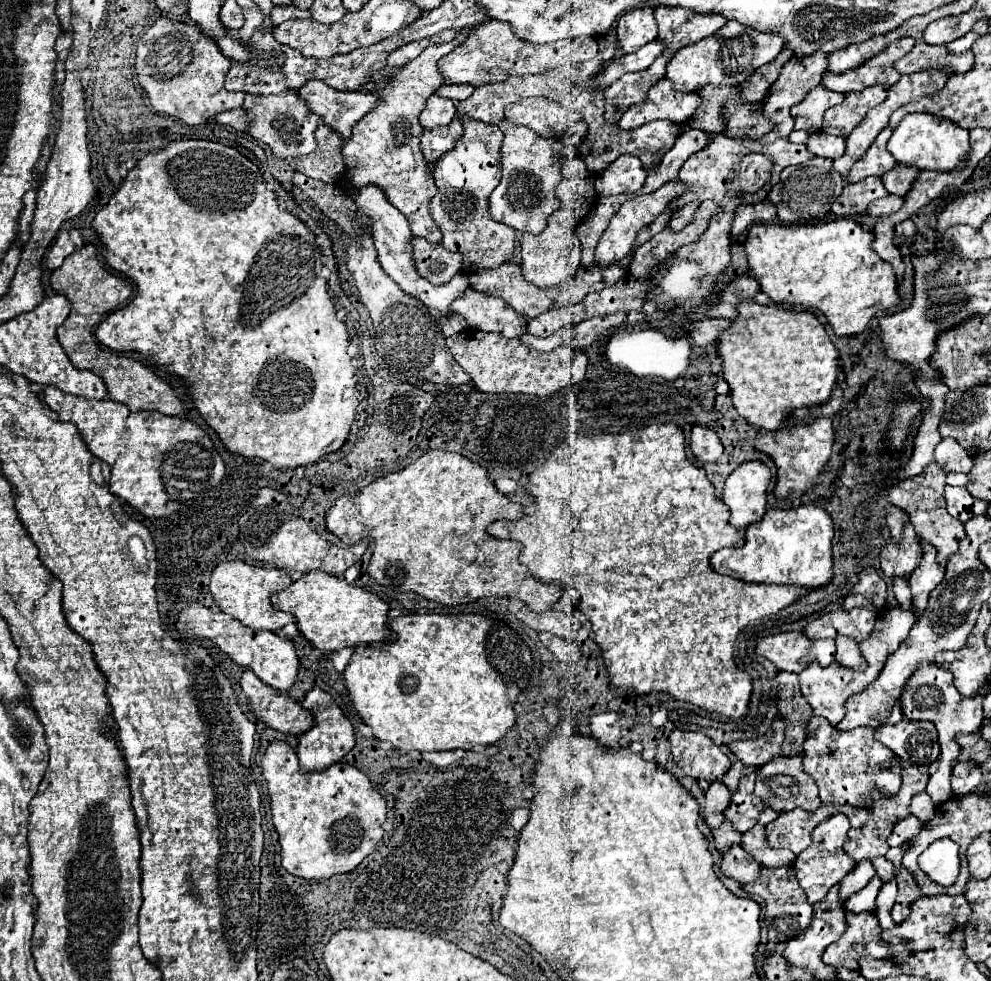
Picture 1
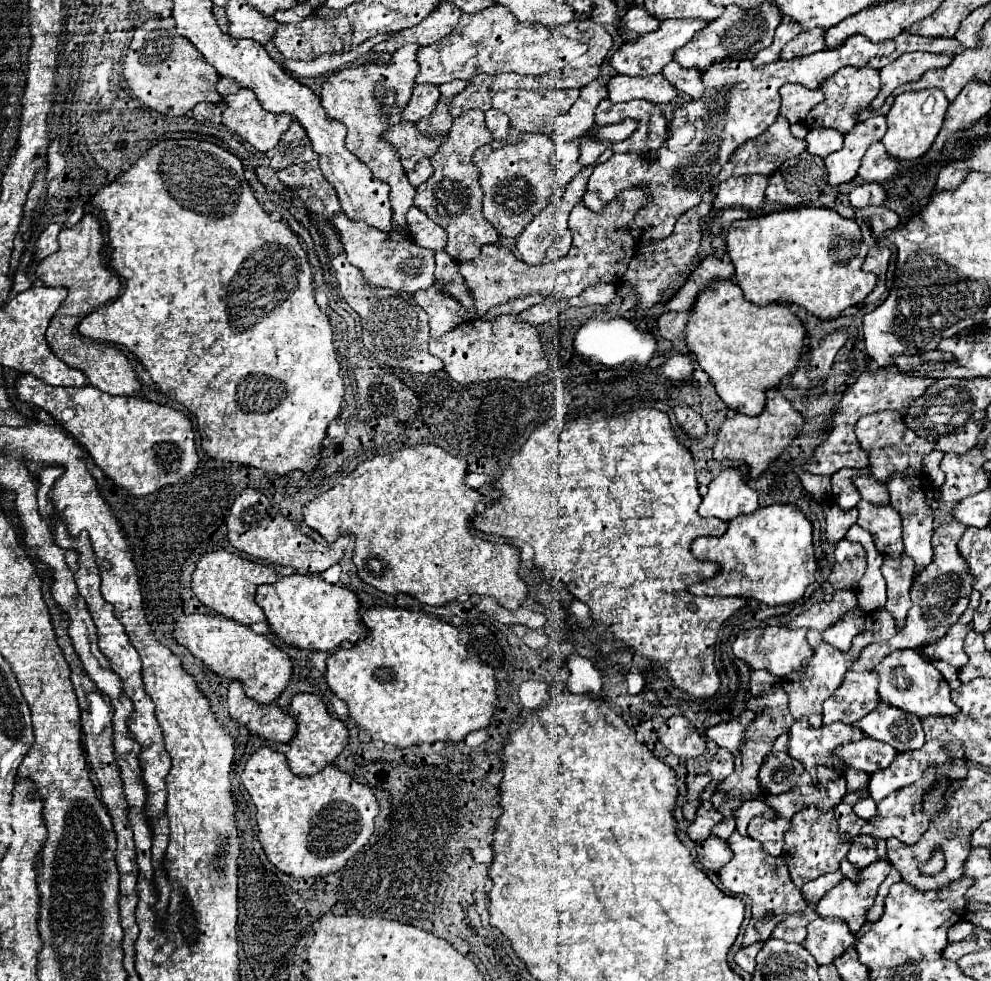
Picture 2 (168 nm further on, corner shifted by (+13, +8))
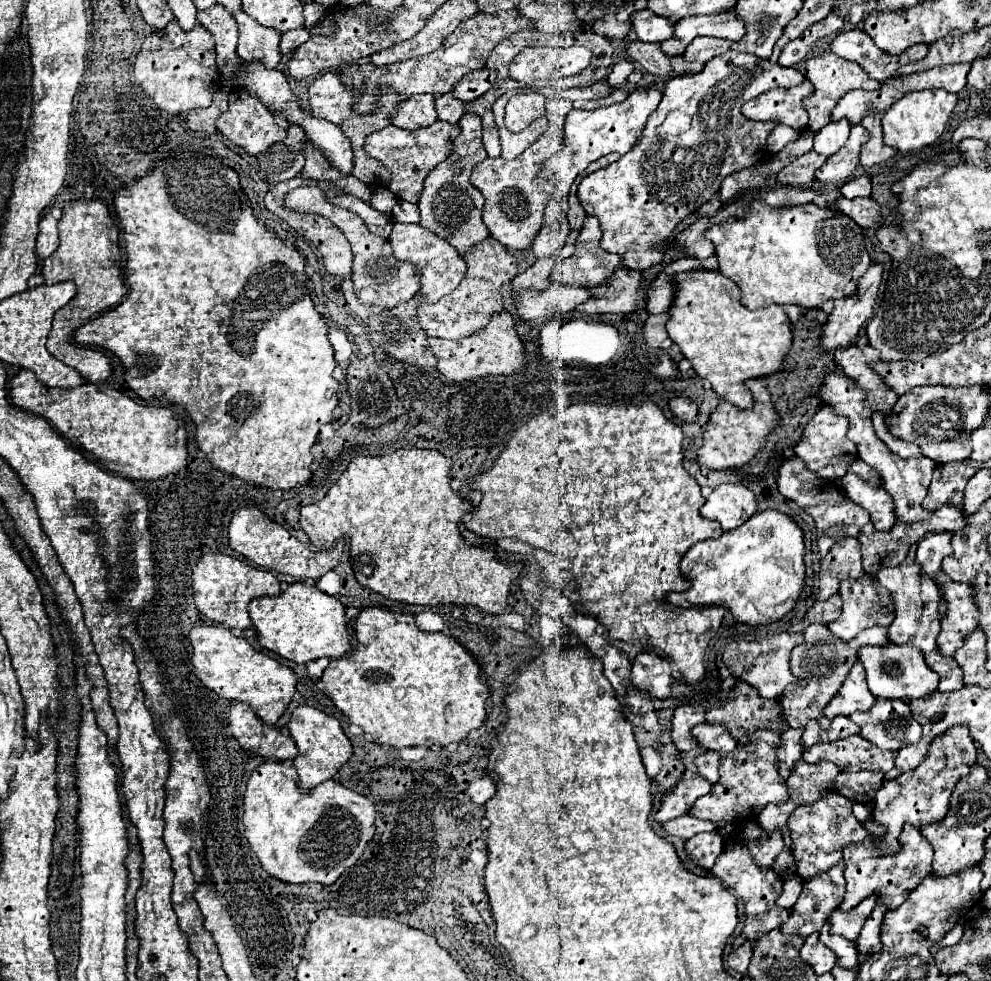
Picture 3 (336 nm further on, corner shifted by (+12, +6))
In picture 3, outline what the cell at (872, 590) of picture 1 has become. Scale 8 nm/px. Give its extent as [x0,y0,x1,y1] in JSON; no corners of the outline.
[819,538,863,600]

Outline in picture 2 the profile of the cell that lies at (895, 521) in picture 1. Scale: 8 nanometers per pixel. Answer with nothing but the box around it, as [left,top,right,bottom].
[854,476,888,504]

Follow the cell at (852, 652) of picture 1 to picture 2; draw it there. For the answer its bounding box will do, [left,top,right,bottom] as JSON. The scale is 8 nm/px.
[822,606,868,652]

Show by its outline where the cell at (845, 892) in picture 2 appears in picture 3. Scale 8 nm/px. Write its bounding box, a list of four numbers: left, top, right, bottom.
[827,896,877,942]

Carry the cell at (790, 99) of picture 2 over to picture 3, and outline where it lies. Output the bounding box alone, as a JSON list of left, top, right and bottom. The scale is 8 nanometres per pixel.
[741,80,813,130]

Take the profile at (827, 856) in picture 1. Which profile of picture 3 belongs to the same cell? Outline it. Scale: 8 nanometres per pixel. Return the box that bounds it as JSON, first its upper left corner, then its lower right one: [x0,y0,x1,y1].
[787,794,867,880]

